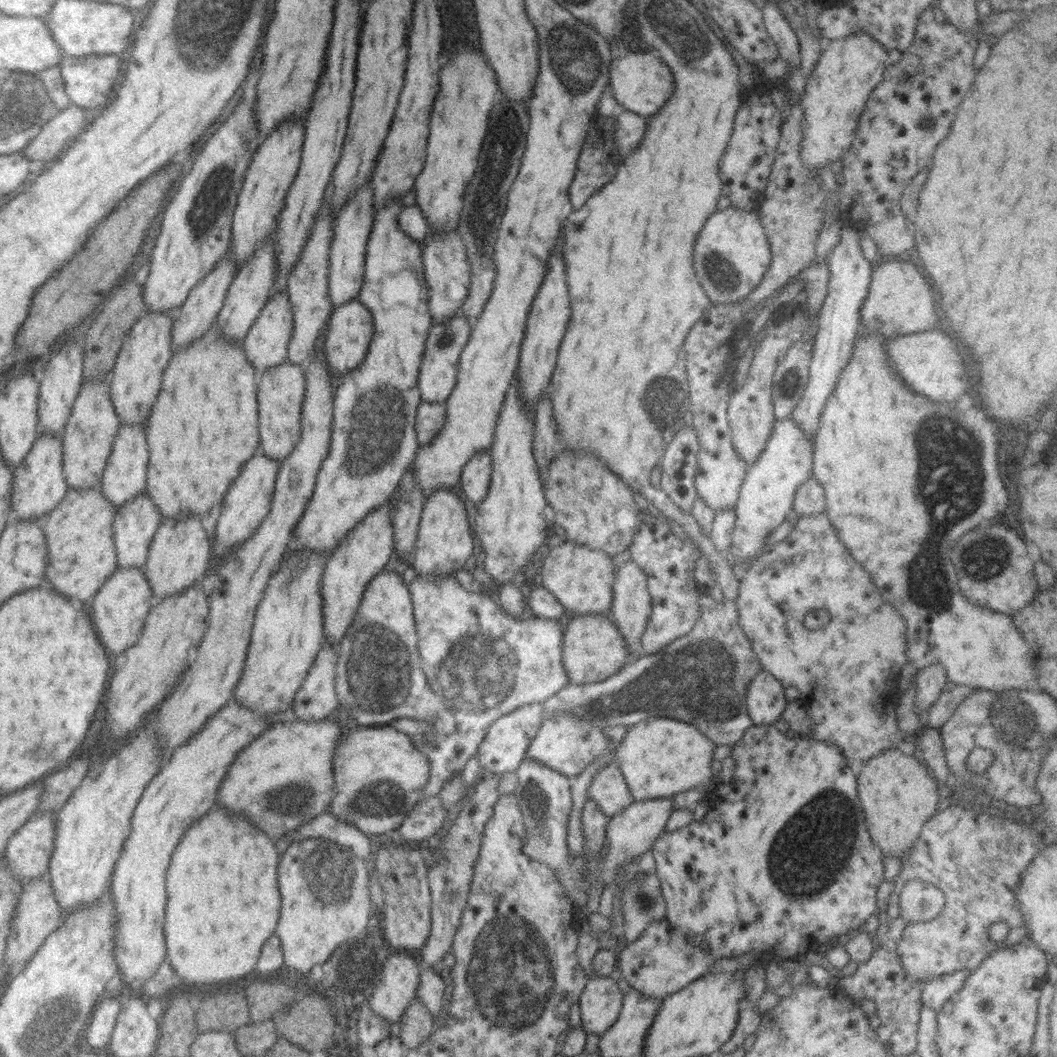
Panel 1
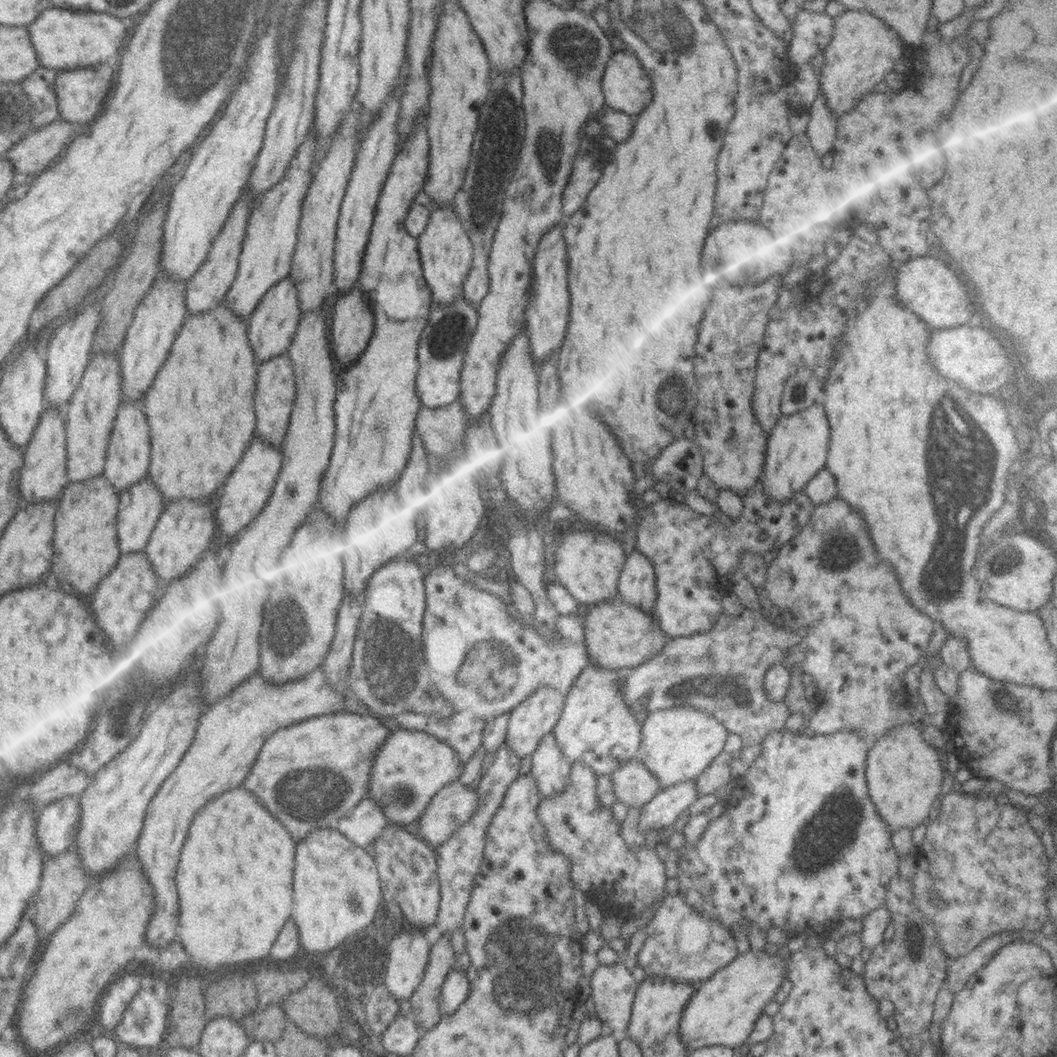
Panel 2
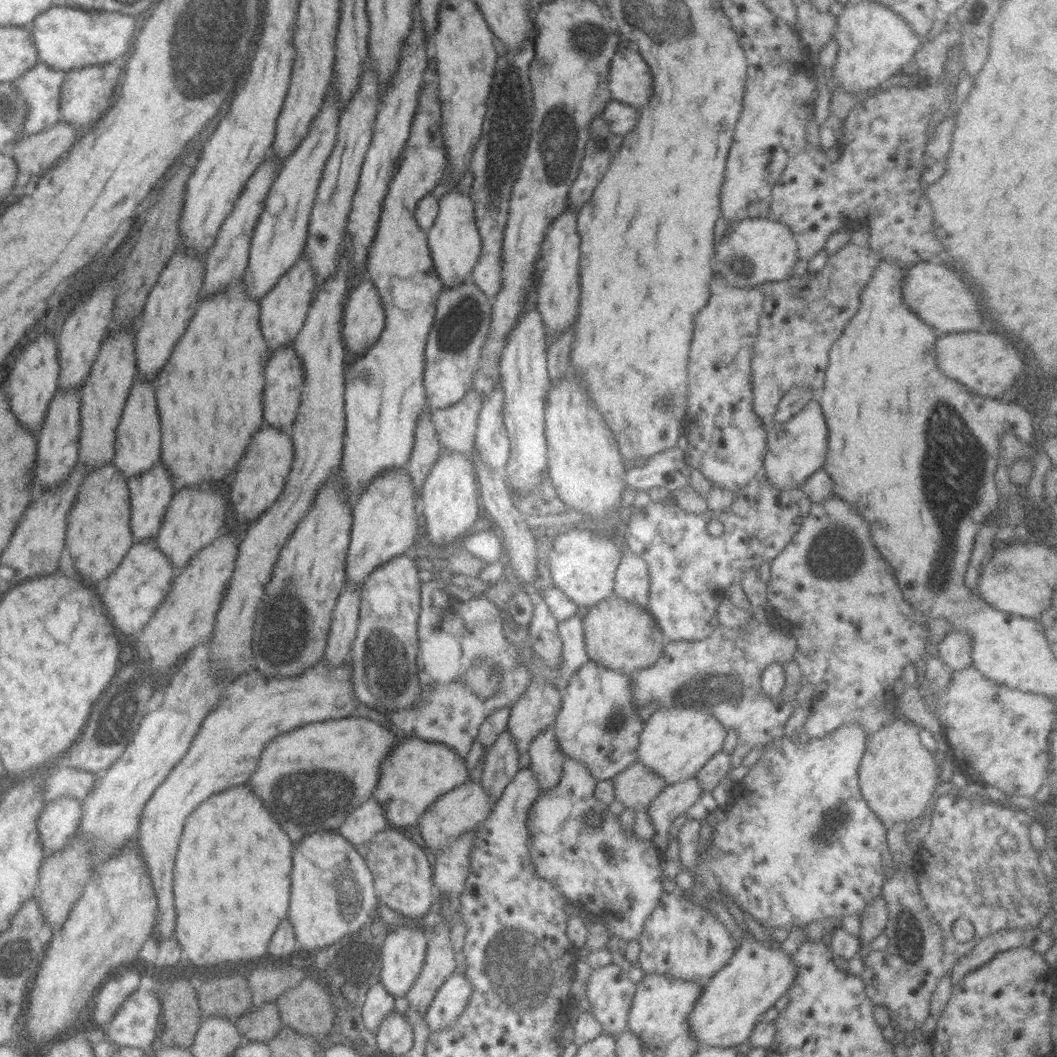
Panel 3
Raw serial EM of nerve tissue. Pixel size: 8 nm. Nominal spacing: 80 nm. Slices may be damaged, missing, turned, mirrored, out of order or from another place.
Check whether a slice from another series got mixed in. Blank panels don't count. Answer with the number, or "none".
none

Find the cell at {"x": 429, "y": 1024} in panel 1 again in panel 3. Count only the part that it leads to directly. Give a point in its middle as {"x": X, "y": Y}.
{"x": 440, "y": 963}

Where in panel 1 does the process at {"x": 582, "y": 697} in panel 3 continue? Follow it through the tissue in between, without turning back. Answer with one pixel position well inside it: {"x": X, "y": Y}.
{"x": 568, "y": 744}

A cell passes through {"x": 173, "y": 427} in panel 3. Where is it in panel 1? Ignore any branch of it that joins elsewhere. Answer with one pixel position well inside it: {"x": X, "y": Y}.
{"x": 203, "y": 429}

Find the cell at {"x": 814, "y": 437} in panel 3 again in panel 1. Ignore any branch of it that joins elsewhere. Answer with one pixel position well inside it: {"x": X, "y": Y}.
{"x": 786, "y": 462}

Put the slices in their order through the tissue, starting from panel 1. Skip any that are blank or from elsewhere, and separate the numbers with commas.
1, 2, 3

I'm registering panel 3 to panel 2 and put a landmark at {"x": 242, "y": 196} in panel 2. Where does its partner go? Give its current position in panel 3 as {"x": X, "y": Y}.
{"x": 249, "y": 192}

